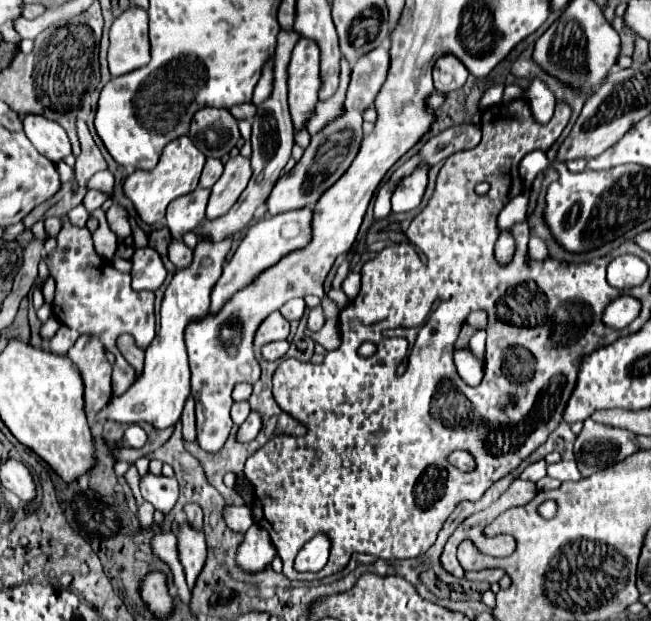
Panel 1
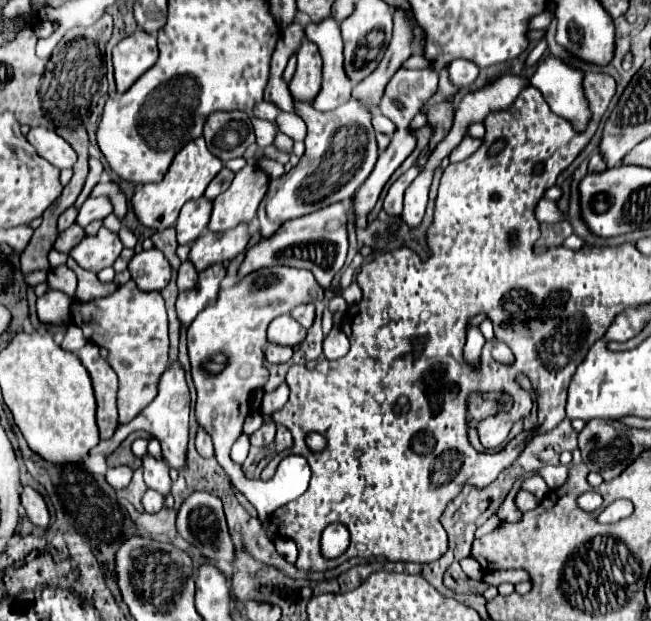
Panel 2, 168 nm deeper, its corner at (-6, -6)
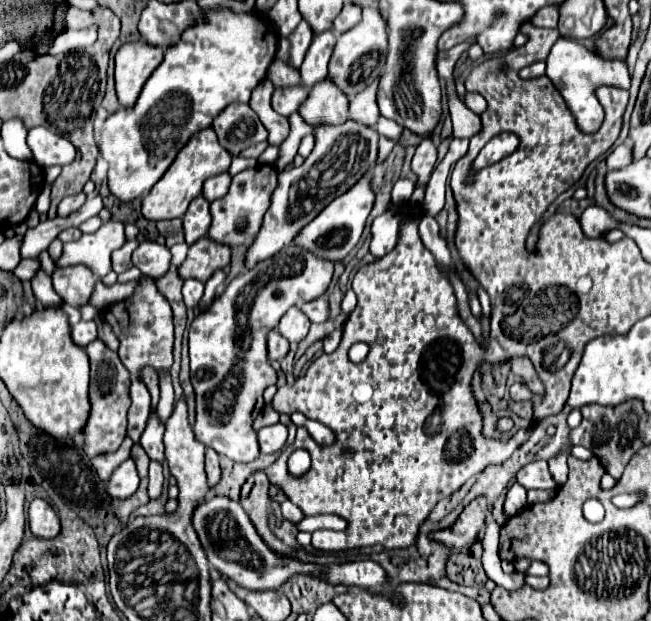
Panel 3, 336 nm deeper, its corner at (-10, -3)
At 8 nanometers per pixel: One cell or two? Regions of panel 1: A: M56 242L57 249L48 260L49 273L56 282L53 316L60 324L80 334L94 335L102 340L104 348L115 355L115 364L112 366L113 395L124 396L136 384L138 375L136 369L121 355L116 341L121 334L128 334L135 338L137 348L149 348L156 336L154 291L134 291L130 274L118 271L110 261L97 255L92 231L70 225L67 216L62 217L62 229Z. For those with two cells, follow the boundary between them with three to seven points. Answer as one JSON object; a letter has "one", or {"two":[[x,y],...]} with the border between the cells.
{"A":"one"}

